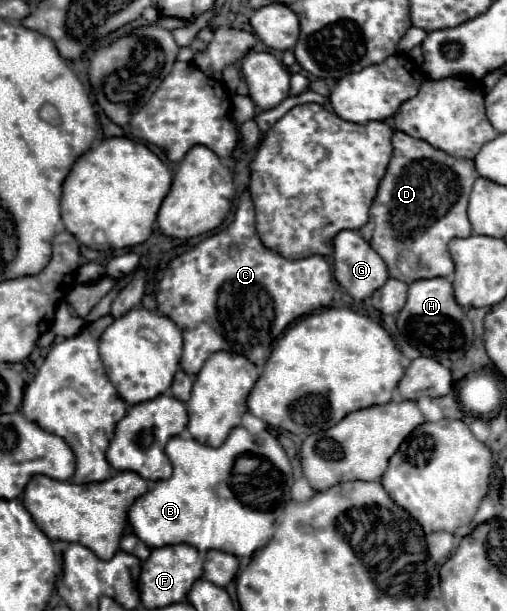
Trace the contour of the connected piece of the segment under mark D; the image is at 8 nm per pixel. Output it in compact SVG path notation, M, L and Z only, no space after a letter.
M395 132L391 144L393 156L387 174L379 182L375 204L369 210L369 222L359 234L383 258L391 278L407 284L421 278L447 278L453 274L447 242L455 236L471 236L467 202L473 182L479 176L475 164L469 158L455 158L405 132Z

